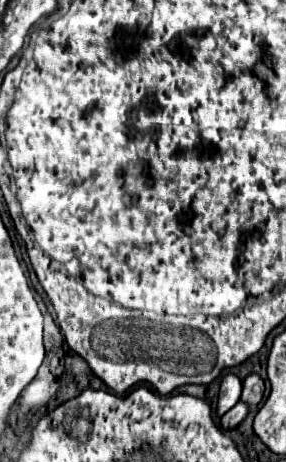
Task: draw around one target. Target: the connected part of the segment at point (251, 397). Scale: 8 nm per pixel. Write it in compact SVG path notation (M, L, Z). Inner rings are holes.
M253 372L243 380L243 396L241 396L241 400L251 404L251 408L253 408L253 406L257 406L261 402L263 392L265 392L265 382L263 382L263 378L259 374Z

